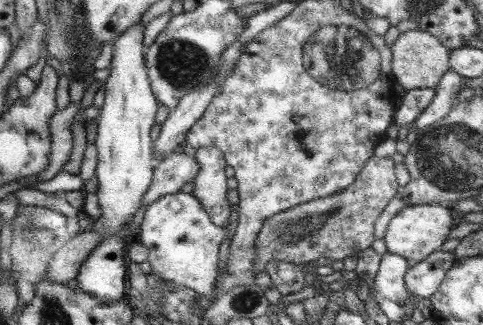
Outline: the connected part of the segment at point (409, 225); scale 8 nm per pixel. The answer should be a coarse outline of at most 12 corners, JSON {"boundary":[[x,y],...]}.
{"boundary":[[440,204],[403,207],[389,223],[387,251],[410,267],[439,251],[453,229]]}

